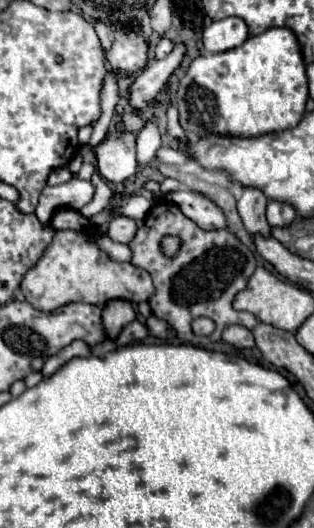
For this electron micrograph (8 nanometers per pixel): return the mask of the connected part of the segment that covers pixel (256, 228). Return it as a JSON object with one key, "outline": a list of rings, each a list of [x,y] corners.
{"outline":[[[244,188],[242,198],[238,200],[238,214],[248,230],[248,234],[260,234],[264,238],[270,238],[270,224],[266,220],[266,206],[268,198],[258,192],[258,188]]]}

